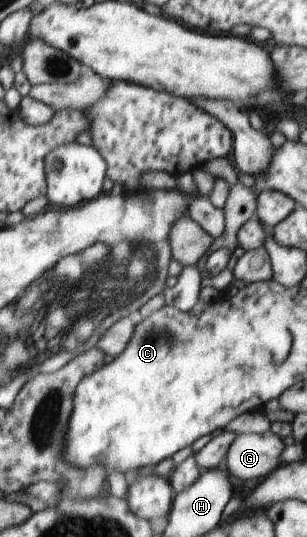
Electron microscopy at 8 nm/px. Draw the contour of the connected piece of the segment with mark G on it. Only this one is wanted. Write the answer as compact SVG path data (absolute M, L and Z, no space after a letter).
M271 430L263 434L238 434L223 458L223 468L239 480L265 479L275 471L277 456L282 458L283 446Z

